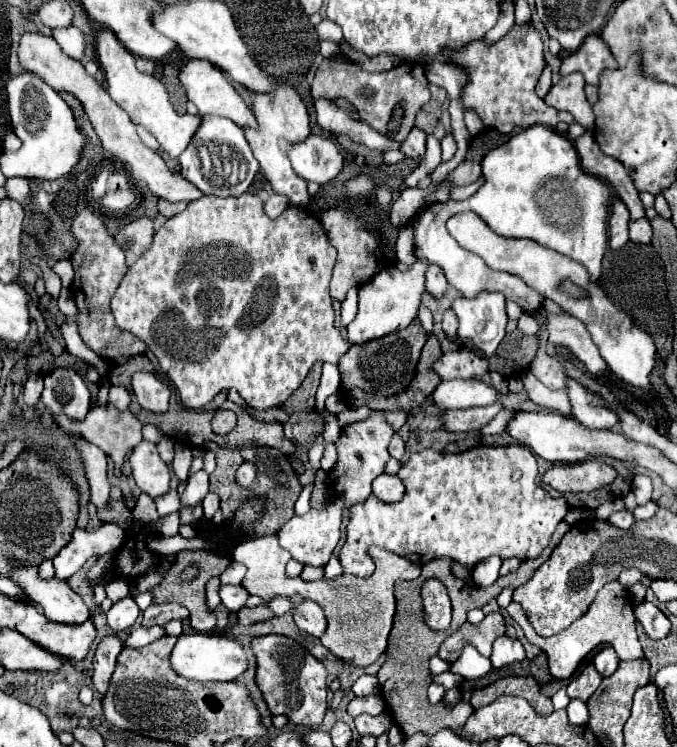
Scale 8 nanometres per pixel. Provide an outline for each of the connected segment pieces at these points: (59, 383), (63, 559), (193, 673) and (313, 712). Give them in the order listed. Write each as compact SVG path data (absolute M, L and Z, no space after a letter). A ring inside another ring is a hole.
M58 367L44 377L42 407L48 413L64 413L72 421L82 421L92 407L90 391L74 369Z
M104 523L94 533L74 529L72 541L52 559L56 577L72 577L90 557L100 557L110 551L118 551L120 543L124 543L124 529L116 523Z
M182 633L170 653L170 667L190 681L234 681L248 667L248 661L242 645L234 639L206 633Z
M262 635L250 641L256 655L256 685L272 715L286 715L290 723L318 727L328 709L328 671L308 649L286 635Z

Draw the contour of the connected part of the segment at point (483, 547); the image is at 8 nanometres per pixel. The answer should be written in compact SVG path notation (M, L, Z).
M478 445L462 453L444 453L428 447L420 453L412 453L410 459L400 467L398 477L406 483L406 495L402 501L388 505L370 495L368 501L350 507L352 515L348 523L348 537L338 553L344 573L370 577L374 573L374 561L368 555L370 547L382 547L418 565L448 557L468 569L474 569L492 555L498 555L502 561L512 557L522 561L536 559L548 547L556 525L564 521L566 513L570 511L566 499L550 497L548 491L540 485L536 457L524 445Z

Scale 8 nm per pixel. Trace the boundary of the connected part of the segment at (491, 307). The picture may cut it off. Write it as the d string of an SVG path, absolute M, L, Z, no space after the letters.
M482 291L478 297L458 297L452 311L458 317L458 339L470 341L486 357L492 357L506 333L504 295L498 291Z

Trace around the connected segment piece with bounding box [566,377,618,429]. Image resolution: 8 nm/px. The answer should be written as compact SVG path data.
M566 377L566 391L568 391L572 415L582 425L590 429L610 429L618 421L618 415L596 403L596 395L588 391L588 387L578 379Z

